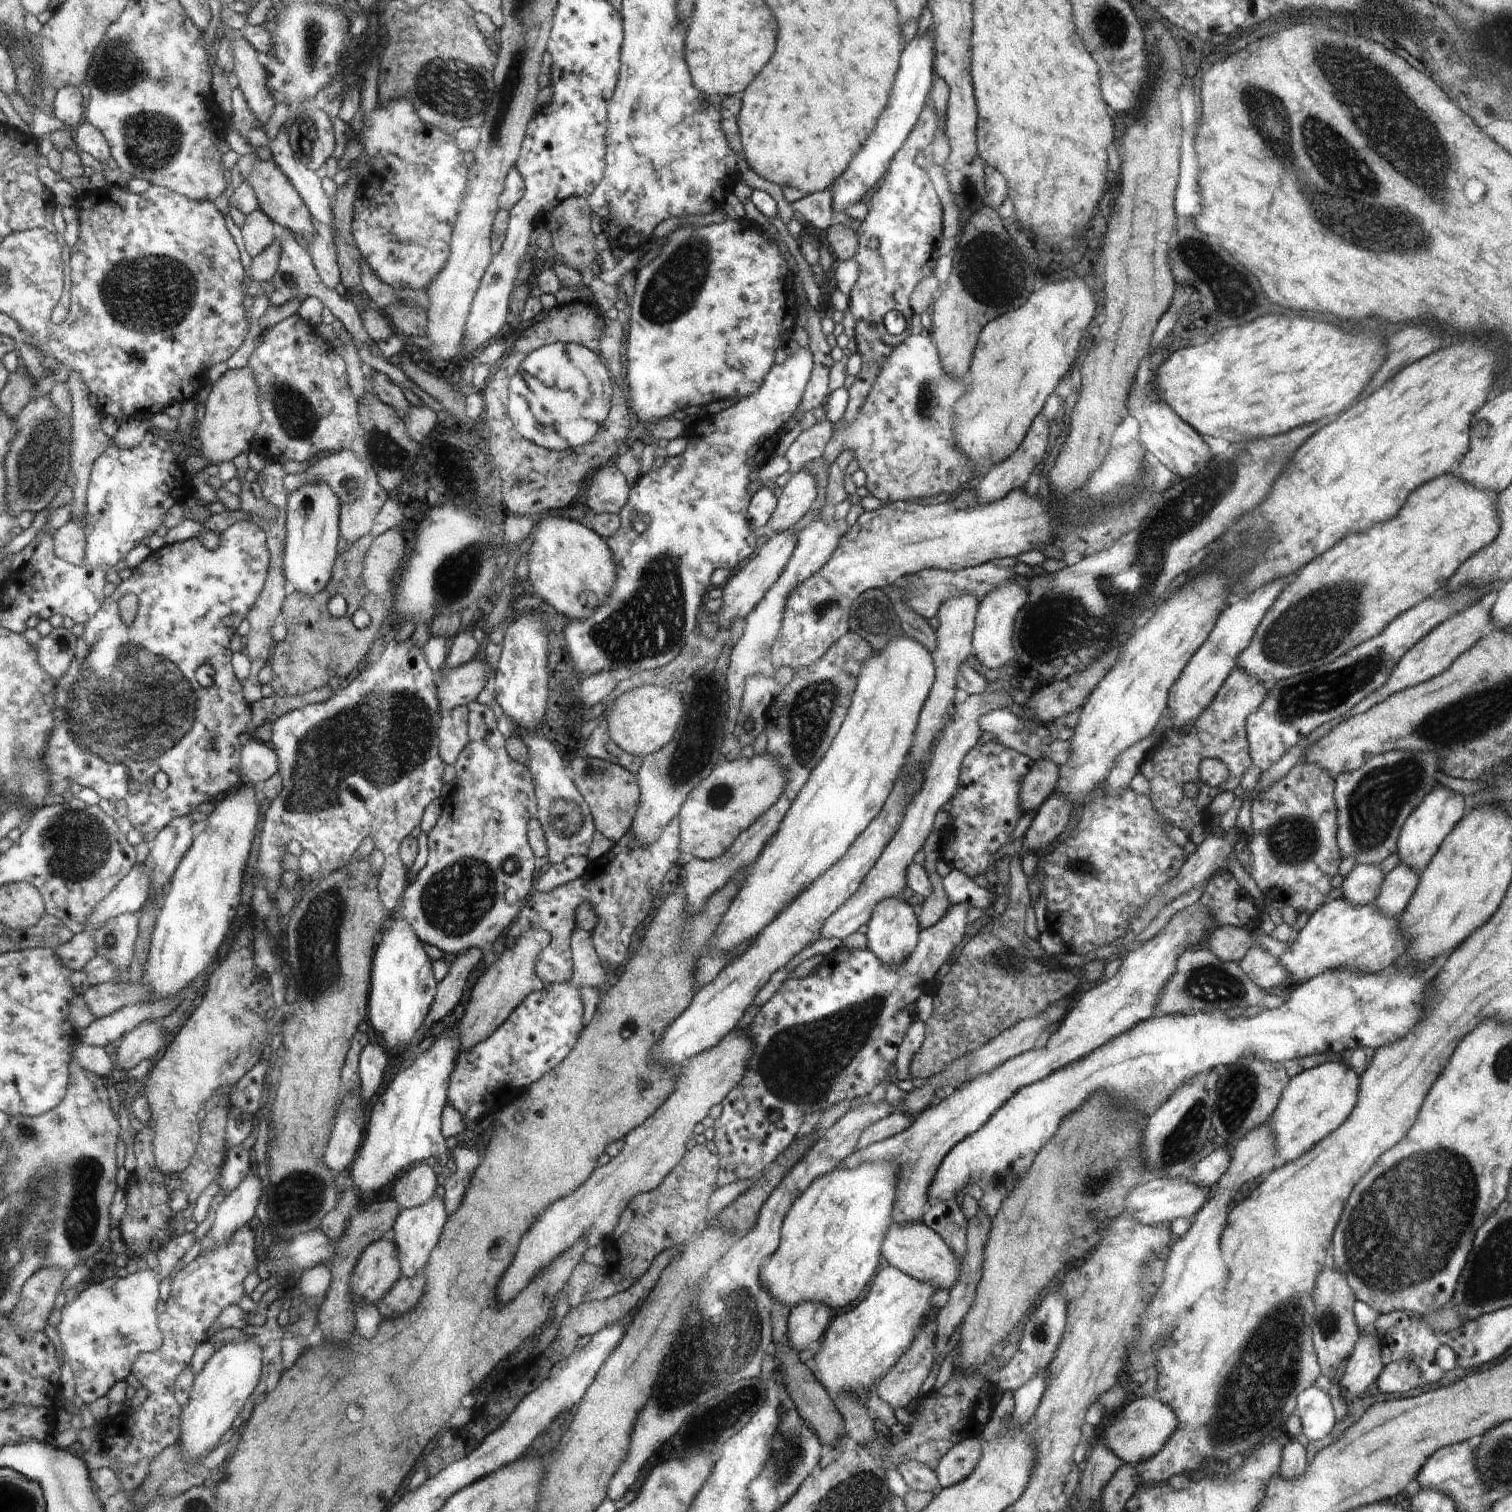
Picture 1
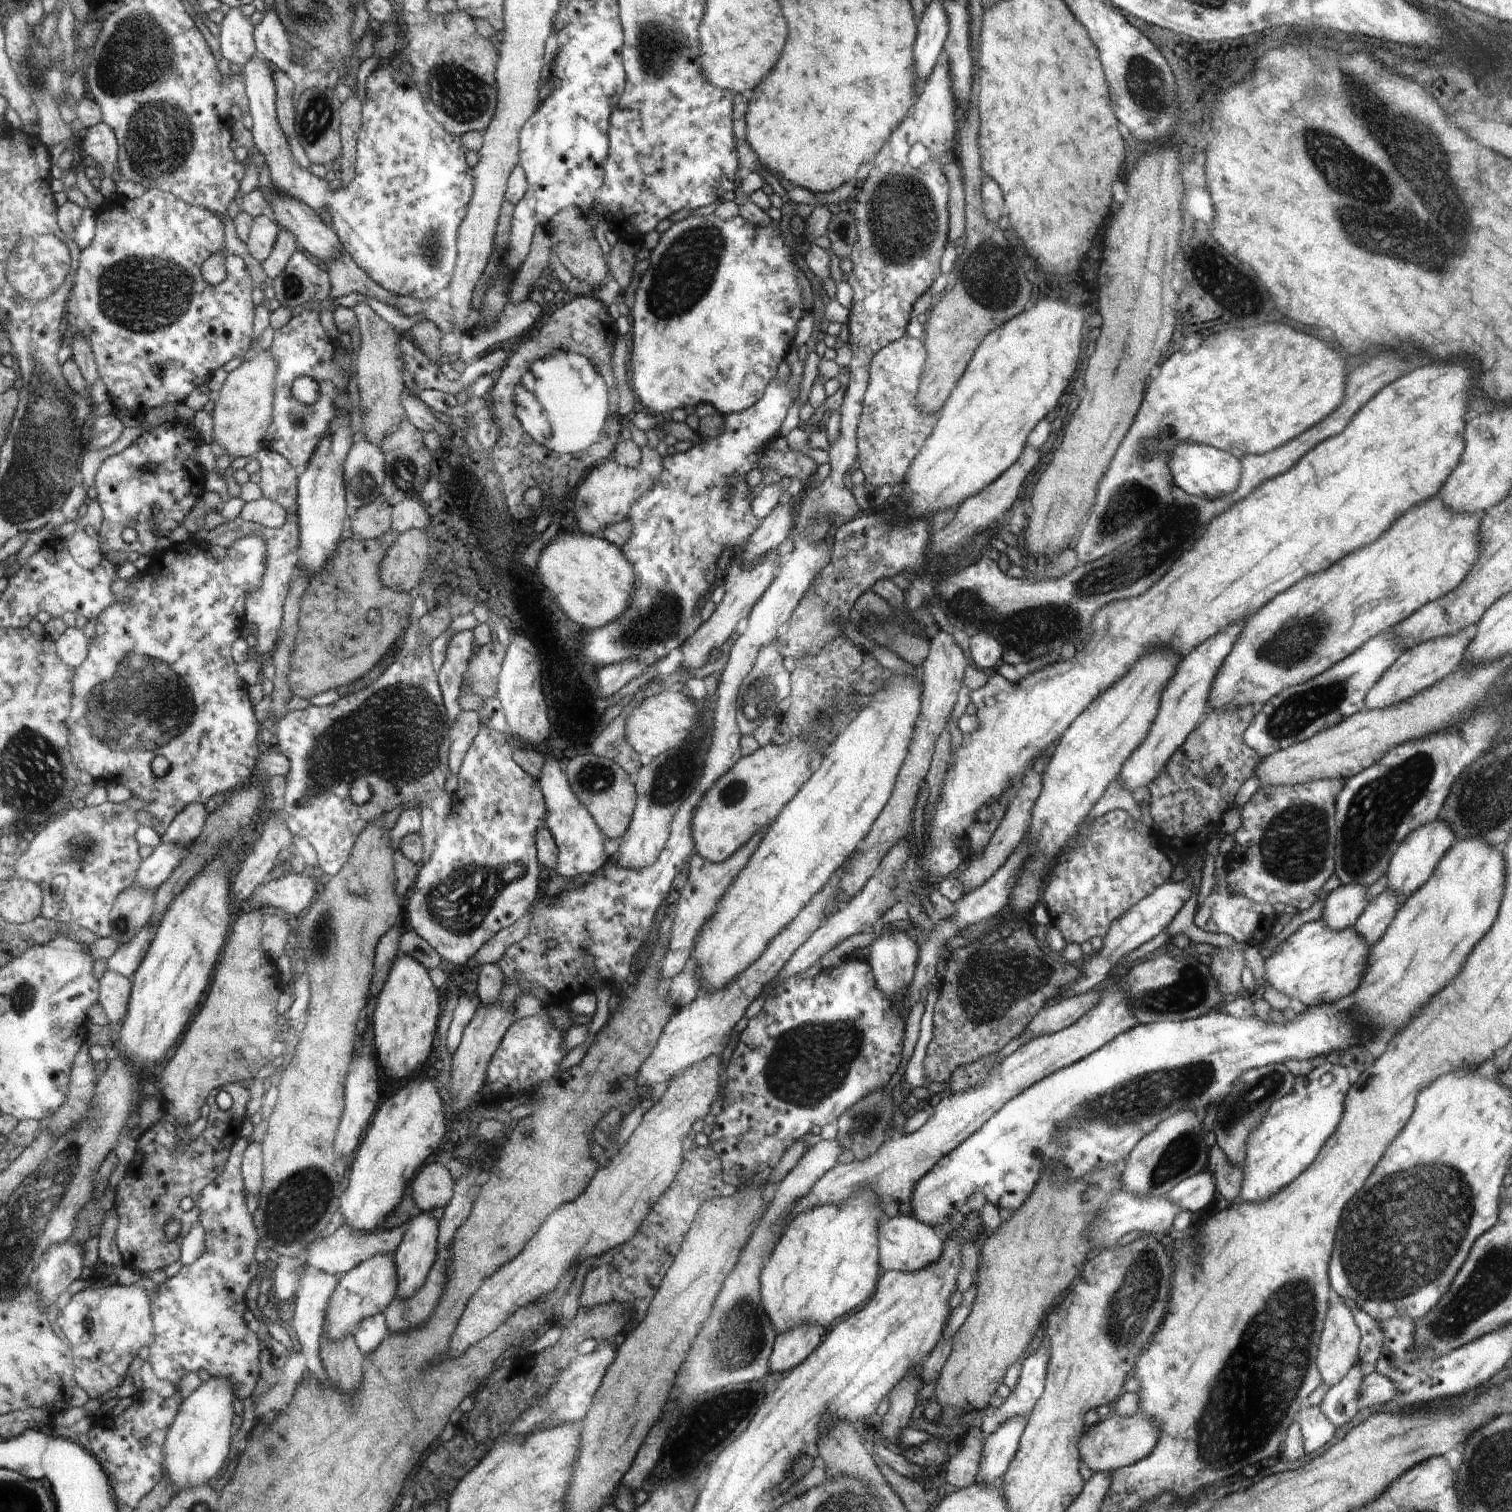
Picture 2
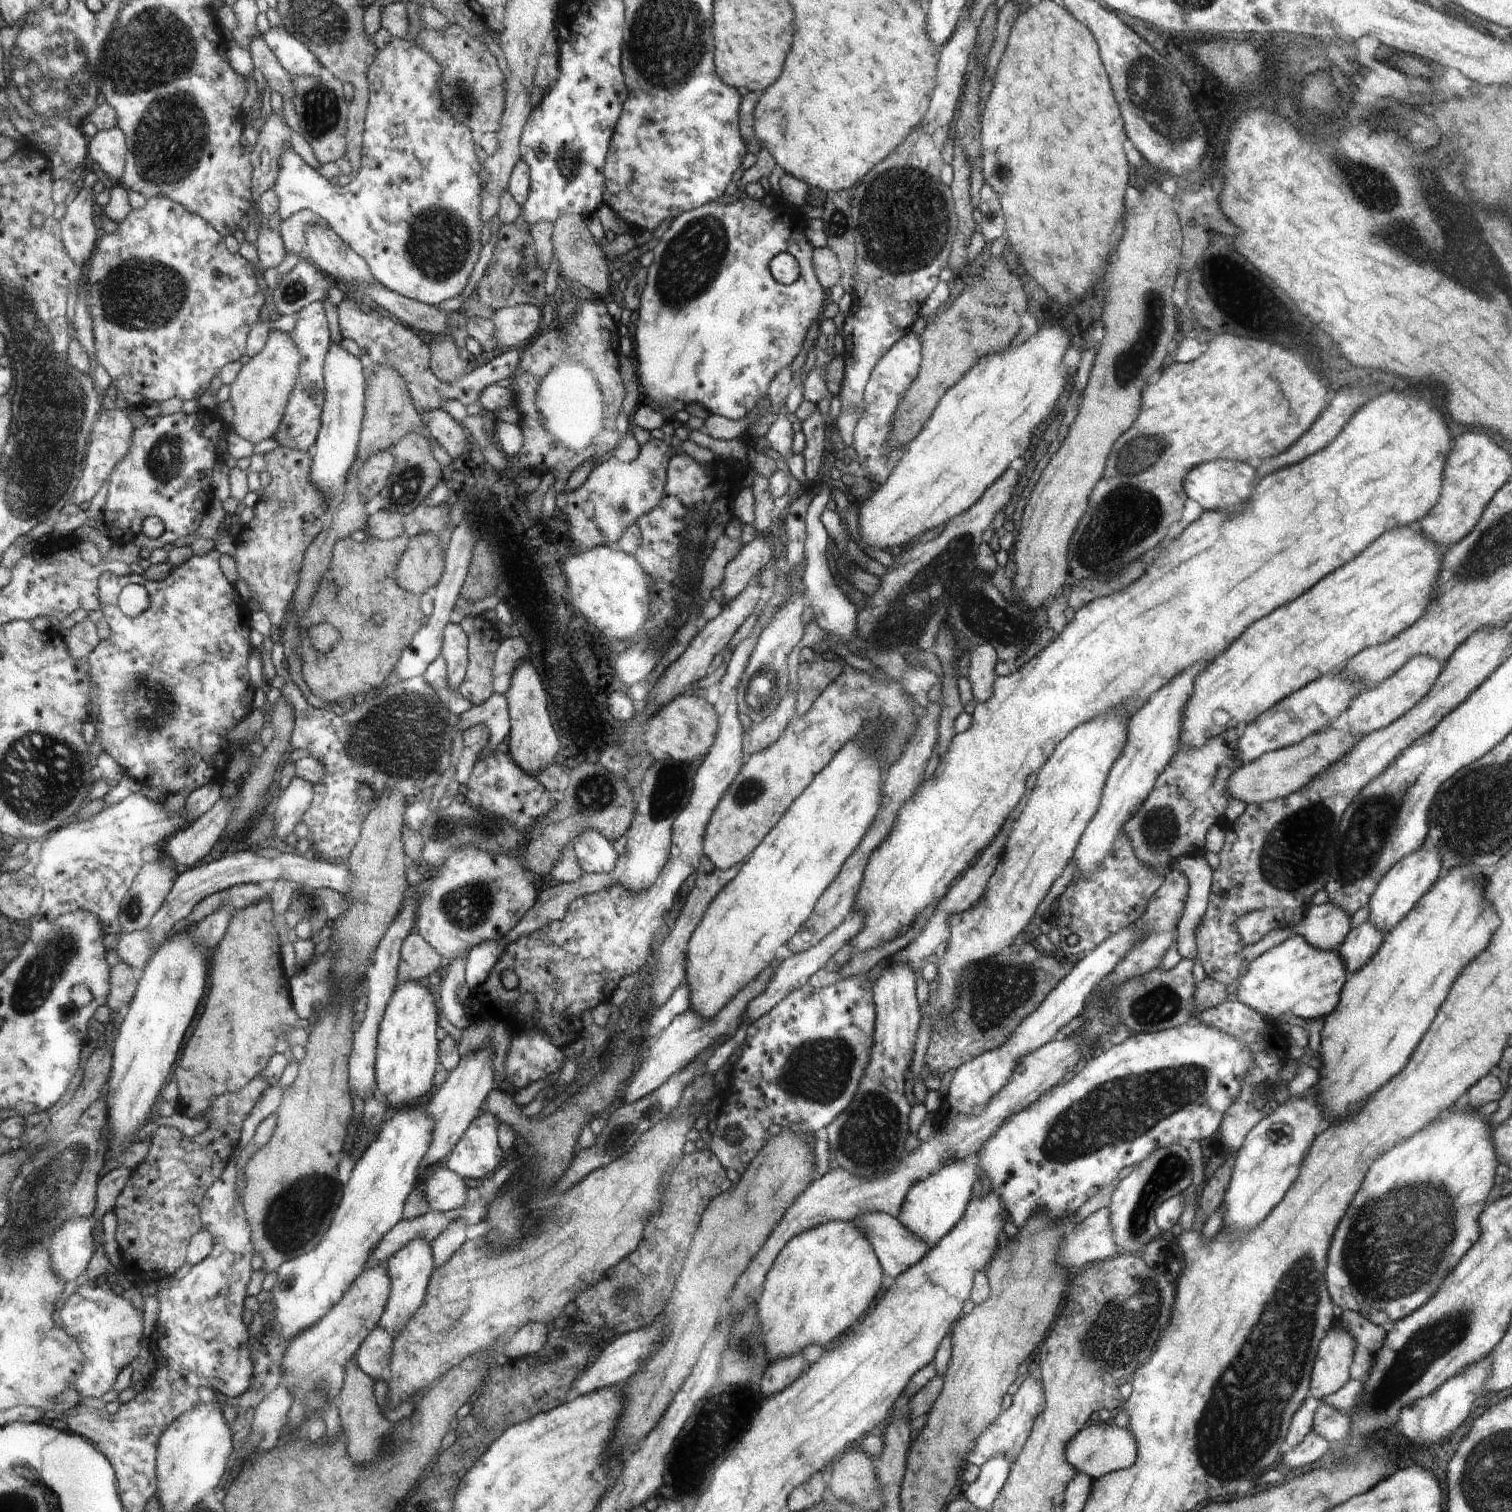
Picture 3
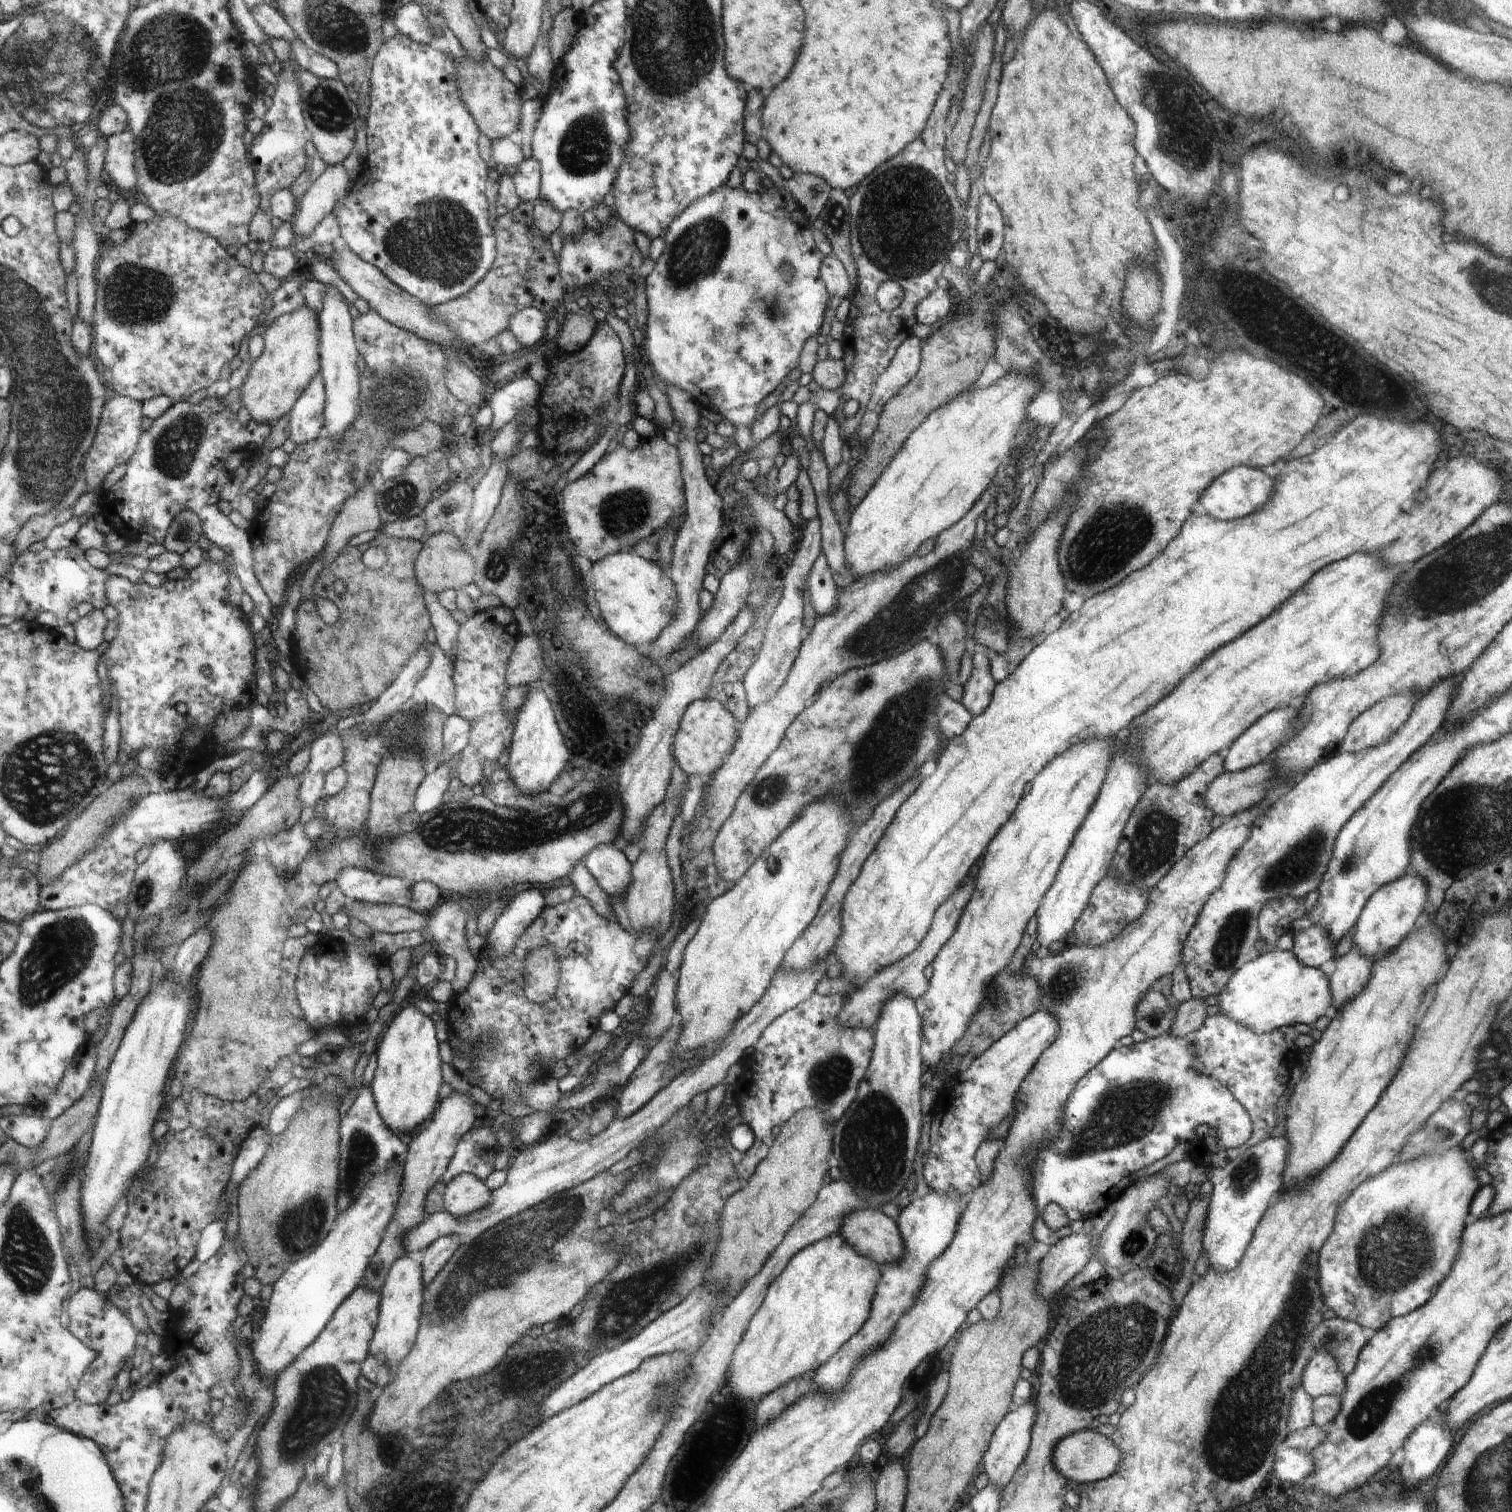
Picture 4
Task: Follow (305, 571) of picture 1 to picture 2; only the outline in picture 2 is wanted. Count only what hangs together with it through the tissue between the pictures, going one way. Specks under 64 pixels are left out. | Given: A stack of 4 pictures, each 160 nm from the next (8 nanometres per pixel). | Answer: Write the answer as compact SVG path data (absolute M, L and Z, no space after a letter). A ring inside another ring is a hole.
M340 415L334 420L334 430L328 438L322 439L322 446L314 449L313 456L301 471L297 482L299 502L299 529L301 530L302 568L307 574L314 574L330 560L337 549L346 516L346 482L343 465L349 456L356 434L352 431L350 415Z

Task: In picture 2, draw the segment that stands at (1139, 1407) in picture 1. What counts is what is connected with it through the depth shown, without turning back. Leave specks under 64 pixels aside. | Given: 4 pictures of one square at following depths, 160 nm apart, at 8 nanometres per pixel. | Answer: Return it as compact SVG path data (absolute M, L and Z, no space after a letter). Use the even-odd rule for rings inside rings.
M1113 1412L1110 1416L1092 1425L1090 1430L1082 1433L1077 1449L1081 1454L1082 1462L1093 1473L1108 1473L1136 1464L1136 1462L1152 1453L1158 1433L1159 1430L1153 1420L1139 1412L1129 1418L1121 1417Z

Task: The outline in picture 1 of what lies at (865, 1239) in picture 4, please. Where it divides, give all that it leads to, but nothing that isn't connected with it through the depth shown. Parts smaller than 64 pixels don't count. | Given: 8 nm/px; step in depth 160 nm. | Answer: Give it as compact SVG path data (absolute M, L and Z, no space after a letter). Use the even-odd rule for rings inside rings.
M918 1219L914 1222L894 1223L889 1226L885 1234L882 1254L887 1264L897 1267L898 1270L905 1271L906 1274L919 1281L933 1282L938 1289L952 1288L959 1277L960 1261L948 1248L942 1237L928 1228L924 1221Z

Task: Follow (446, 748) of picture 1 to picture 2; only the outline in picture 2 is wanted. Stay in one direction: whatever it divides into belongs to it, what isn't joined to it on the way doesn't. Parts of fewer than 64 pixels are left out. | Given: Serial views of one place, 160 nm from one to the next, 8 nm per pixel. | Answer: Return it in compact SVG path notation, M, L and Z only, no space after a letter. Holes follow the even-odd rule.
M463 707L458 720L453 726L453 744L450 745L450 770L452 774L458 774L466 758L468 750L473 744L474 737L479 733L481 728L481 718L475 707Z

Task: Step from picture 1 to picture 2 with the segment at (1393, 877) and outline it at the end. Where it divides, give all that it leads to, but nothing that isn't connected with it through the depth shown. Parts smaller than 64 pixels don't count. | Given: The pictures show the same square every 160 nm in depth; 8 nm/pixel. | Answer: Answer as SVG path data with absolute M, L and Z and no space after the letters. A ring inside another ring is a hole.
M1387 888L1368 902L1353 929L1357 931L1359 937L1369 943L1370 947L1373 947L1382 938L1398 908L1397 897Z

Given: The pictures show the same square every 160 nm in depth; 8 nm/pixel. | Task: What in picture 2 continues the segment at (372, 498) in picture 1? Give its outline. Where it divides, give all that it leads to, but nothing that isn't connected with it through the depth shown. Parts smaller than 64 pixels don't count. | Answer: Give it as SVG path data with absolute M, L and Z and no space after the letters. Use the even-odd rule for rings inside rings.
M378 500L360 507L350 518L354 536L362 539L377 539L391 528L392 506Z

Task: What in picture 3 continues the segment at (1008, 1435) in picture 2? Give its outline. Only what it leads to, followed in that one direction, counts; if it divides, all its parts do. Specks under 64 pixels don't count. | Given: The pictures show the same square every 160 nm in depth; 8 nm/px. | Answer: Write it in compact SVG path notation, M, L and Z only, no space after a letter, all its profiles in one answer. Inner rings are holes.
M996 1455L979 1467L979 1477L967 1486L964 1497L980 1510L989 1511L1009 1475L1011 1460Z

